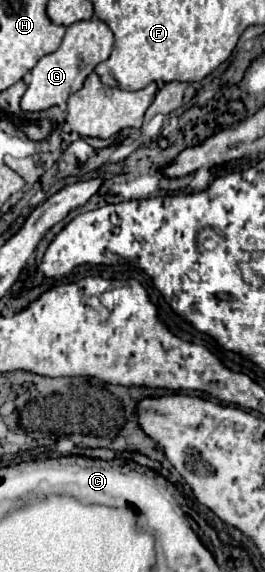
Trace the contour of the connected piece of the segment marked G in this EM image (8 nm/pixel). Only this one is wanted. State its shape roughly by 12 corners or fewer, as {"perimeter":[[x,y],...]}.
{"perimeter":[[103,20],[71,24],[31,70],[21,108],[39,112],[83,86],[109,58]]}

